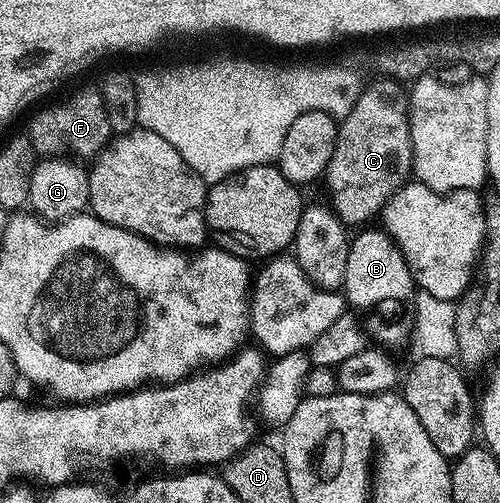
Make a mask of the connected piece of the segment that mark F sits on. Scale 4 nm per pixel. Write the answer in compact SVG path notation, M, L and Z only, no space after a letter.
M100 88L81 89L78 93L71 94L66 101L59 102L58 105L47 106L42 113L37 113L30 119L27 136L29 142L33 144L34 154L42 158L62 155L72 155L77 159L96 158L111 140Z

